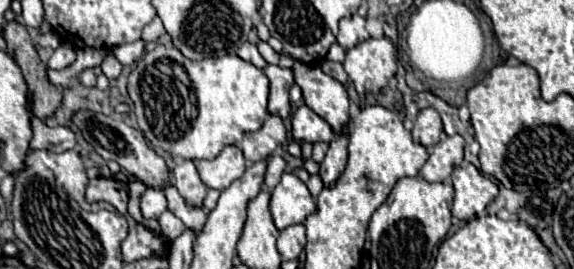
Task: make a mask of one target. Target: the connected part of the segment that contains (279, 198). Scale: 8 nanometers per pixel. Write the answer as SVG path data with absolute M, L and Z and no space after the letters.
M284 173L282 181L272 191L270 201L270 211L276 227L282 231L290 225L304 223L304 219L316 209L316 199L310 195L306 183L300 181L294 173Z

